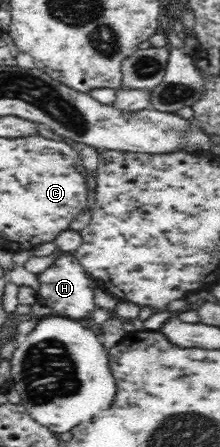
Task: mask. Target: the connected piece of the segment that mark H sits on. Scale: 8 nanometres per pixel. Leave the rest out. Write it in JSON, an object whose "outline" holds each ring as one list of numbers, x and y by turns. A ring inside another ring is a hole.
{"outline":[[58,253,52,264,37,276,39,281,37,301,54,309,56,314,81,320,88,317,94,309,94,289,99,286,99,283,92,282,86,276,85,269,72,253]]}

